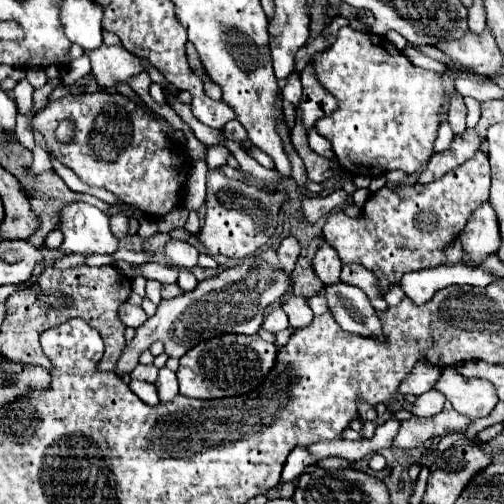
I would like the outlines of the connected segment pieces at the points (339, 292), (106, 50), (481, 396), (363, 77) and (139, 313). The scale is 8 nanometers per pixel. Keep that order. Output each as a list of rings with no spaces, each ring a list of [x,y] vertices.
[[[343,282],[329,284],[325,286],[325,298],[335,322],[345,332],[385,342],[379,316],[361,288]]]
[[[101,44],[95,50],[85,50],[91,60],[93,74],[101,88],[111,88],[121,82],[129,82],[129,76],[146,70],[140,59],[127,52],[123,46]]]
[[[455,366],[441,368],[441,376],[435,382],[433,390],[445,394],[453,408],[469,418],[489,416],[499,402],[495,386],[491,386],[491,382],[479,378],[465,378],[457,372]]]
[[[343,26],[335,44],[329,50],[317,54],[317,78],[339,102],[331,116],[317,122],[317,132],[331,142],[341,168],[353,174],[377,178],[389,170],[403,170],[413,174],[429,162],[441,122],[439,108],[445,102],[441,74],[413,66],[407,56],[403,56],[391,42],[387,42],[385,36]]]
[[[123,304],[123,306],[119,308],[119,318],[121,318],[121,322],[123,322],[127,328],[139,328],[139,326],[147,320],[147,314],[143,312],[141,306]]]

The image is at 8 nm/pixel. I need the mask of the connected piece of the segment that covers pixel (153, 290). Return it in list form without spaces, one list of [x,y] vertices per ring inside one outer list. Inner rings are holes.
[[[147,280],[147,294],[145,294],[153,304],[161,302],[161,284],[157,280]]]

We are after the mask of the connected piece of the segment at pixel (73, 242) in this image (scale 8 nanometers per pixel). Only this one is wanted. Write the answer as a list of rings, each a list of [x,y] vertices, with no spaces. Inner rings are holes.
[[[71,202],[69,206],[63,208],[61,214],[61,224],[59,224],[61,232],[65,234],[65,242],[61,248],[57,248],[59,256],[65,254],[113,254],[117,252],[119,240],[111,234],[109,228],[109,218],[95,206],[85,204],[85,202]]]

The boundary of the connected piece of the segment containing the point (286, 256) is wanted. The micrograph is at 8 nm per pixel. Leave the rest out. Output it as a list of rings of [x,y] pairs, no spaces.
[[[289,236],[289,238],[285,238],[285,240],[281,242],[277,254],[279,254],[279,260],[281,260],[283,272],[291,274],[291,270],[295,268],[295,262],[297,262],[297,258],[299,258],[299,252],[301,252],[301,244],[299,244],[293,236]]]

